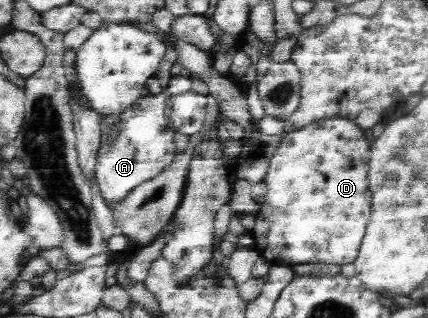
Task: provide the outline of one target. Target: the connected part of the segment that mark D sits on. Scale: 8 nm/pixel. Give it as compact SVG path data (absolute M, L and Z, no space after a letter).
M333 117L331 119L323 119L301 128L299 131L292 131L284 134L279 147L270 162L264 183L267 184L268 193L265 204L256 213L256 225L252 232L254 247L267 261L273 266L295 266L299 263L334 263L335 265L343 265L354 263L358 256L360 246L365 235L370 216L372 198L368 189L367 175L370 161L370 144L367 142L362 129L348 119Z

